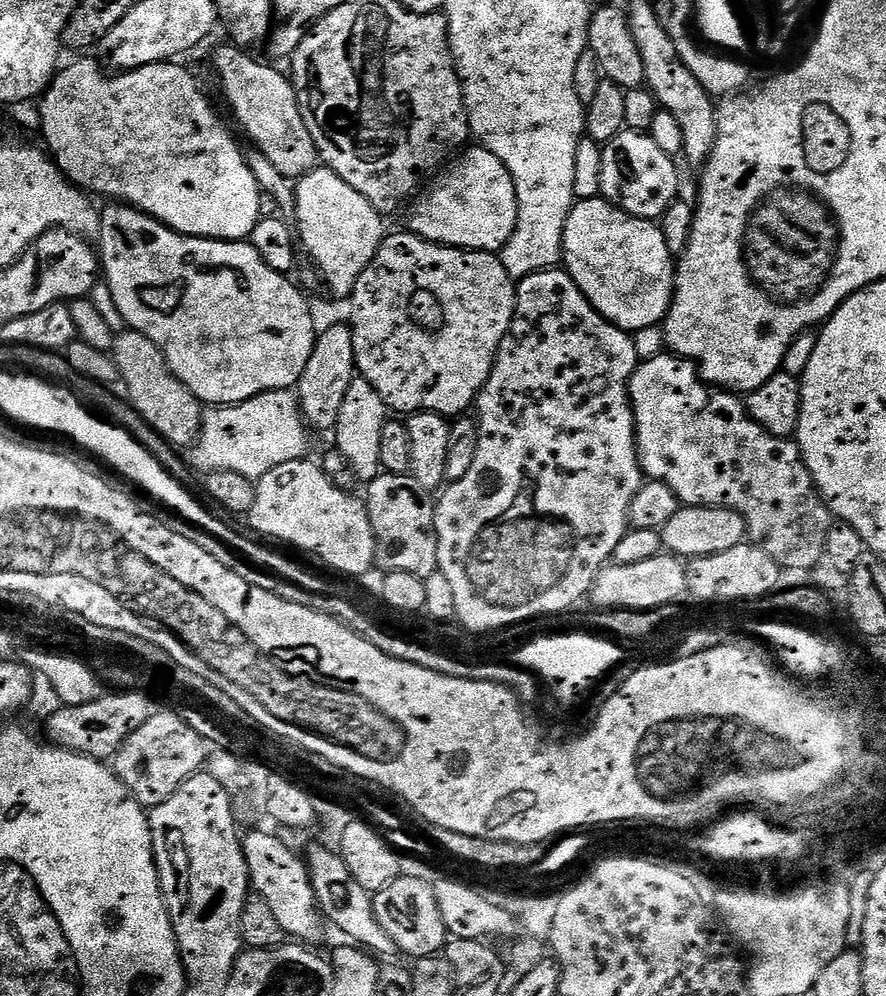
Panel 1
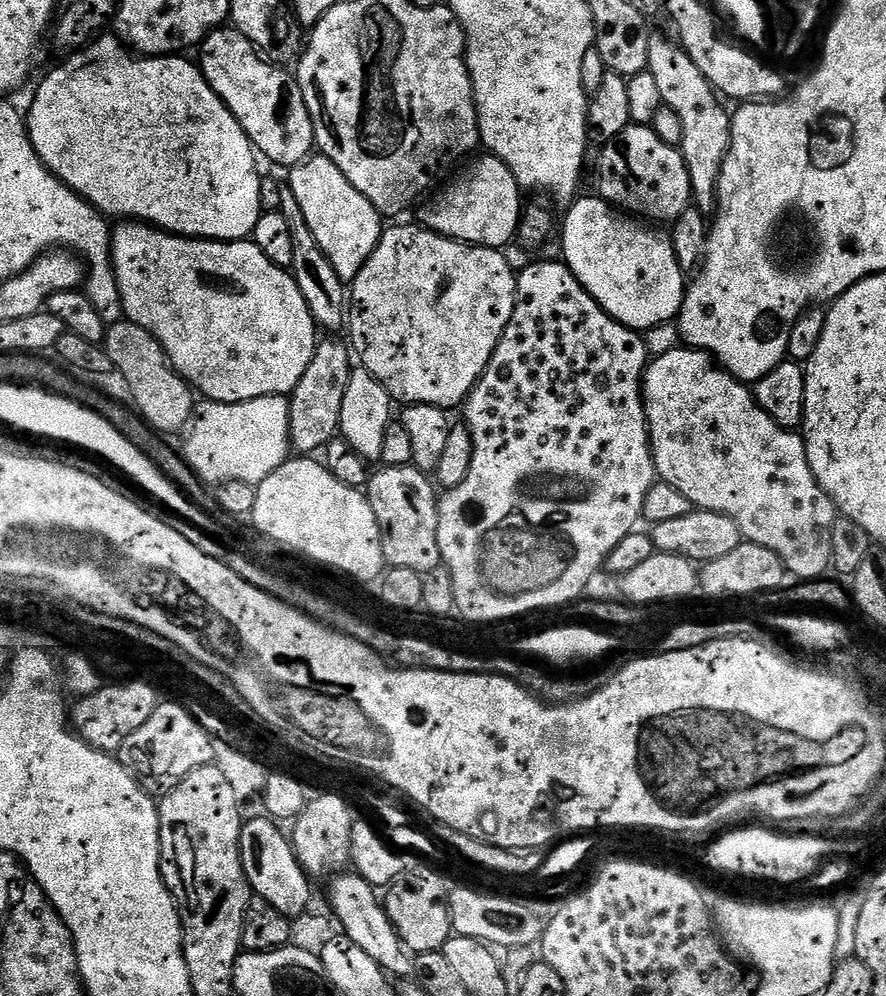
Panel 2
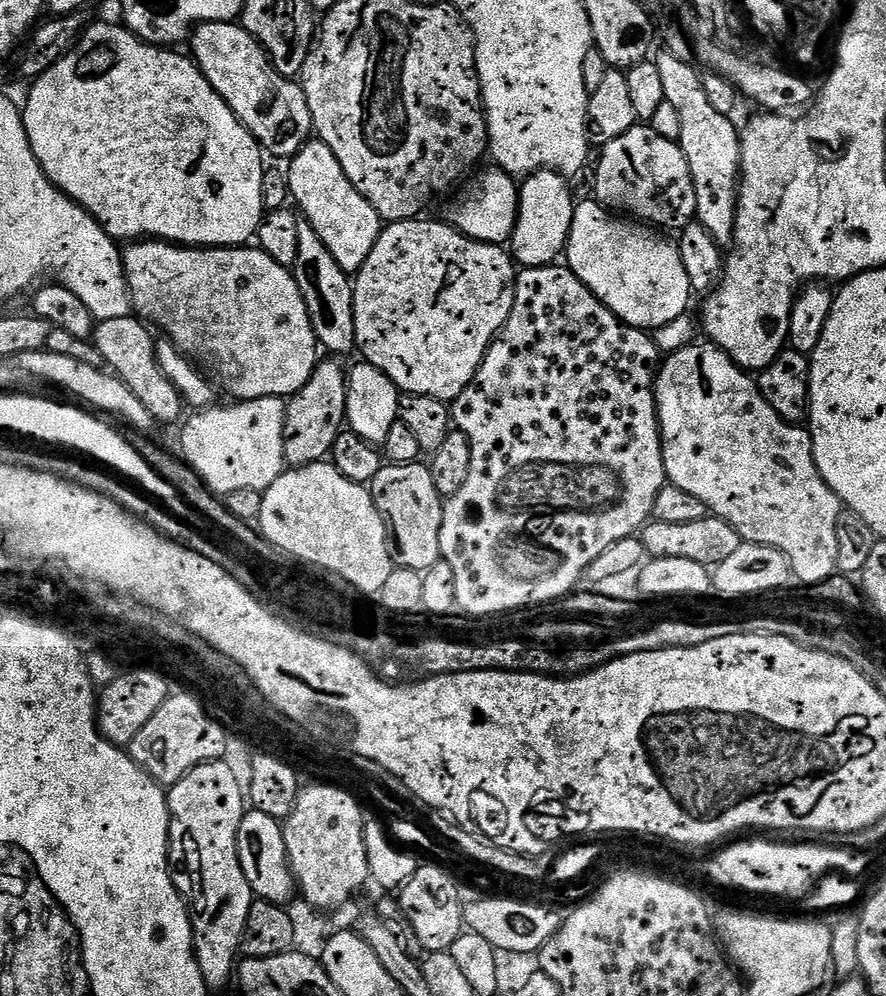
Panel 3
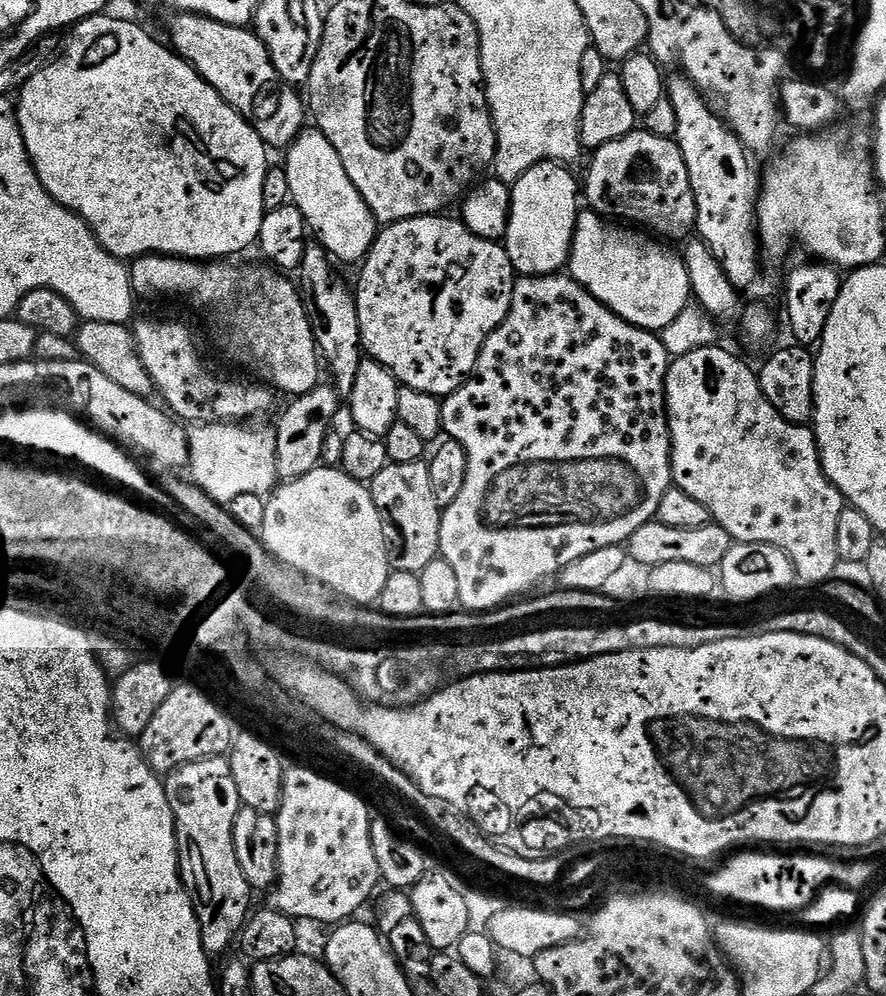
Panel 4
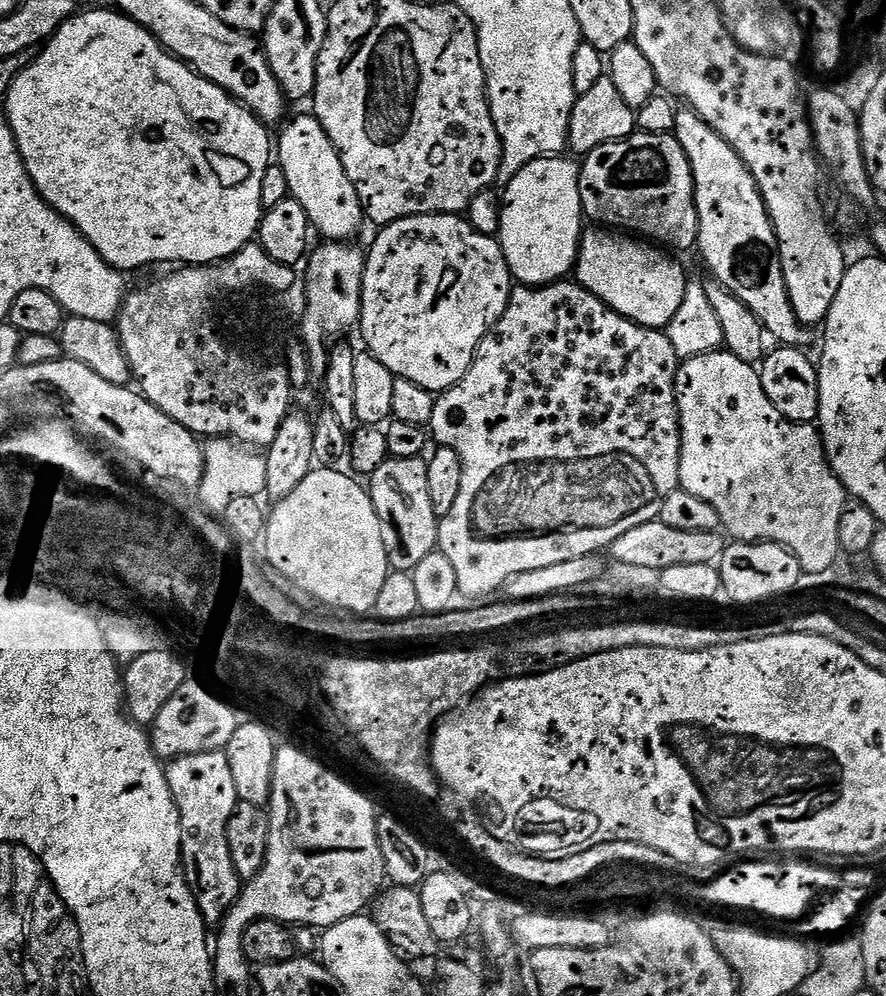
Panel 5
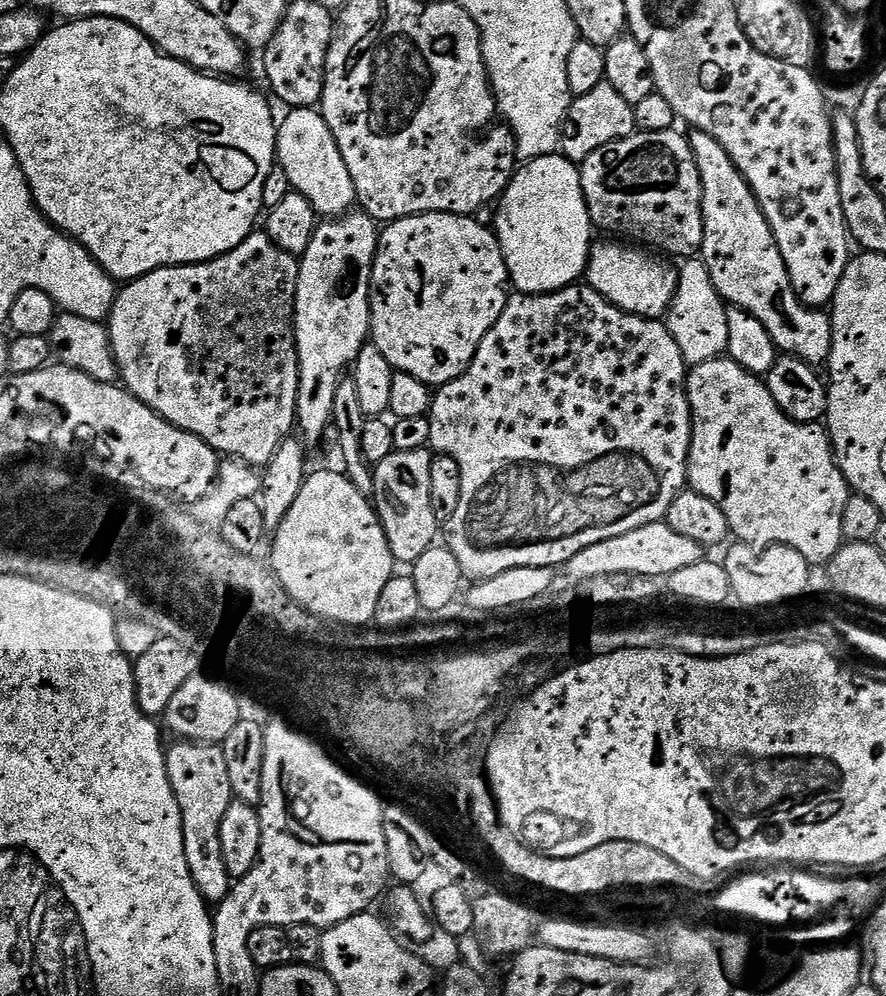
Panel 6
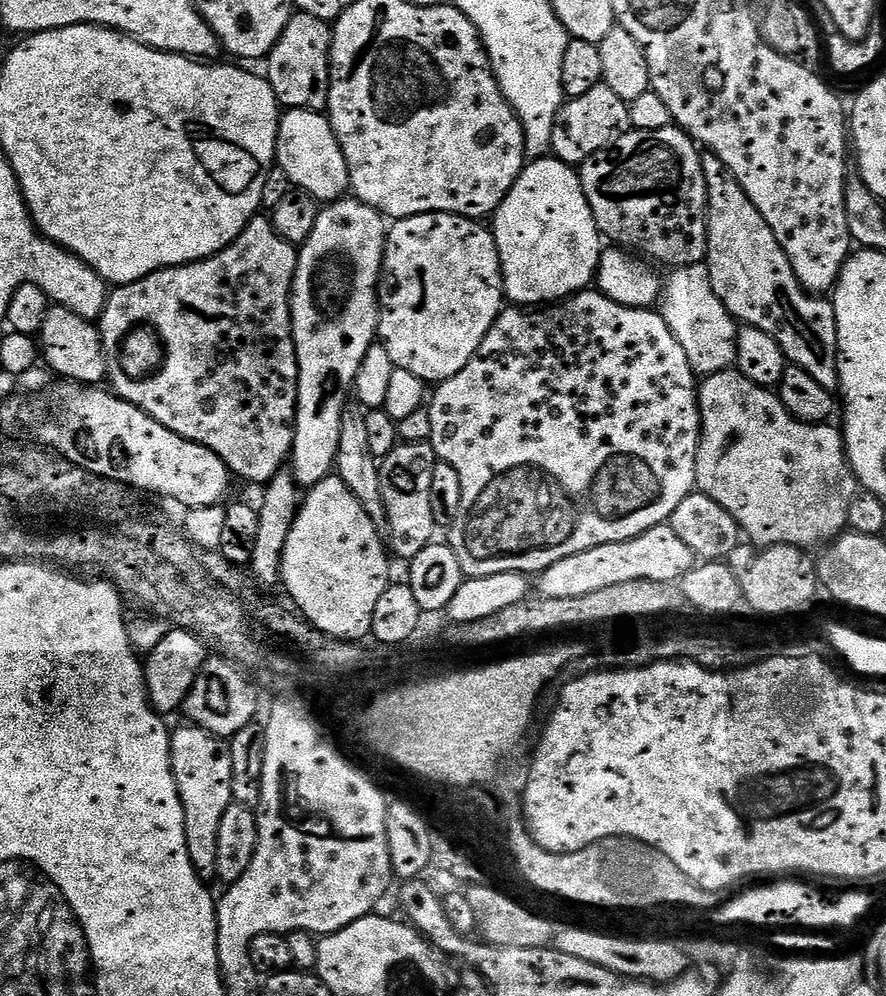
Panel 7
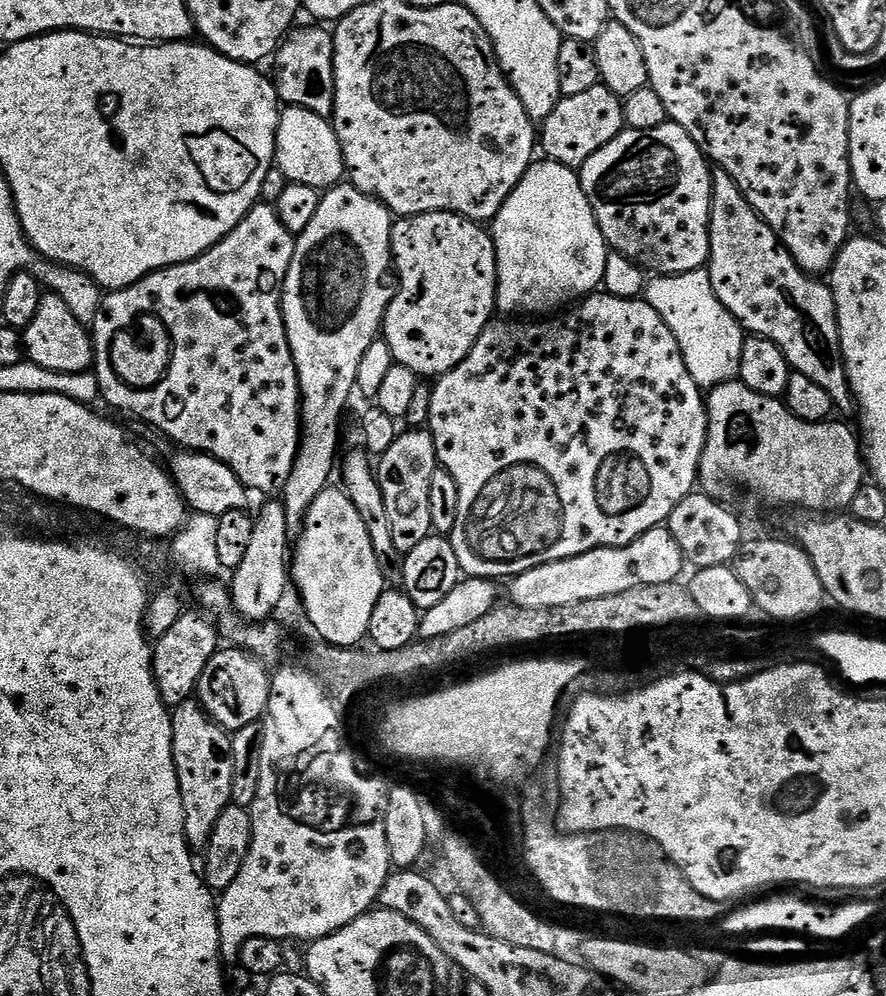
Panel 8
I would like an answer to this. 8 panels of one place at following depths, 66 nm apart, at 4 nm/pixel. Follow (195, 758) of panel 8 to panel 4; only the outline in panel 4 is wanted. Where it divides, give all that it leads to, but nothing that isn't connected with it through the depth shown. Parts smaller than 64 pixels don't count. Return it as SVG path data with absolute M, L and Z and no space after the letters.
M211 756L167 773L164 793L170 802L170 810L176 823L176 853L180 856L180 880L184 883L184 891L192 897L192 905L202 934L202 946L209 957L217 958L216 956L222 955L231 944L233 947L234 941L239 937L240 928L250 915L248 903L254 896L254 890L246 882L246 874L242 874L242 866L238 866L238 854L234 854L234 818L242 807L238 786L234 786L234 774L227 759L224 756Z

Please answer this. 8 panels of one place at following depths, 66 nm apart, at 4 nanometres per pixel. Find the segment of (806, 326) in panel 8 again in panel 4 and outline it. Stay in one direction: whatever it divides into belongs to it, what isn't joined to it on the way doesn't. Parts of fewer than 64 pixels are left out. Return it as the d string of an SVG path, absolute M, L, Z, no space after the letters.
M676 74L673 80L671 77L667 81L666 99L674 106L674 115L678 117L678 130L674 139L682 150L686 174L690 174L690 190L694 190L695 231L699 239L710 246L714 258L718 258L722 270L726 270L726 278L730 278L732 285L738 290L752 288L760 276L762 261L756 226L758 172L752 169L748 161L750 156L744 143L717 115L713 105L687 76Z

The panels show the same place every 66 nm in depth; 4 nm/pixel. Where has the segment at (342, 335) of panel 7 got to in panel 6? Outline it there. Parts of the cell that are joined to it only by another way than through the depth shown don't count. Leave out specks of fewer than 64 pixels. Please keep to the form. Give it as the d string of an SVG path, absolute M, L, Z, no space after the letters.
M353 210L345 215L328 218L317 227L310 246L299 257L300 273L296 287L296 349L300 359L300 385L296 399L296 422L299 435L305 445L316 444L324 435L329 435L334 414L334 394L345 379L346 373L356 363L358 354L369 343L370 322L370 278L372 263L376 257L376 245L380 243L377 221L363 210Z

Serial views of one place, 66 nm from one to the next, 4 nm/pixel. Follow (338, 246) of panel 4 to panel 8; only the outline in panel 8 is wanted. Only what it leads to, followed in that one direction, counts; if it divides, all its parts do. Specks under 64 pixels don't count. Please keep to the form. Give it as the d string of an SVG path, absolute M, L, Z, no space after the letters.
M285 107L281 111L278 130L276 131L276 159L274 164L275 167L282 170L282 174L289 182L302 186L314 186L321 190L336 187L346 176L342 146L338 142L336 131L333 130L331 123L323 116L301 108Z

